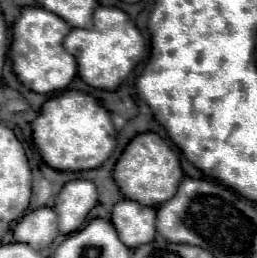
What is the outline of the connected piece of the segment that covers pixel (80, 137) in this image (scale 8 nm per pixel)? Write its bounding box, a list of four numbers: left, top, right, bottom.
[31,89,117,171]

